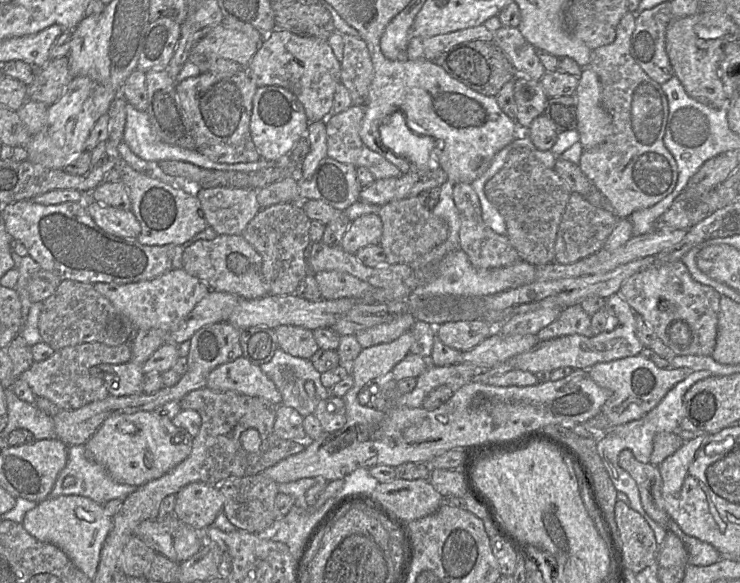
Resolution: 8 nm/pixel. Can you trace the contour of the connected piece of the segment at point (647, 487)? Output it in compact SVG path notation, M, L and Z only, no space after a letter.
M623 450L619 455L620 466L635 480L646 513L659 525L666 528L670 517L662 498L662 477L658 466L639 462L632 451Z

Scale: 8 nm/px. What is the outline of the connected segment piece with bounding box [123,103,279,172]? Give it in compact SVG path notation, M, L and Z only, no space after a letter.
M129 103L126 104L126 123L124 128L123 141L128 145L128 147L132 150L133 153L135 153L141 159L149 163L158 163L165 160L182 161L182 162L194 164L204 169L236 171L236 172L255 172L265 169L271 165L279 164L279 163L268 163L263 159L251 163L236 163L236 164L218 163L212 161L207 156L201 154L197 150L185 149L158 141L152 132L150 117L147 111L137 110L133 105Z

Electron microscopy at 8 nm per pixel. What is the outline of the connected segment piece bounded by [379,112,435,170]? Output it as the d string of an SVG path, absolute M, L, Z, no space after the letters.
M395 112L393 116L389 117L386 122L381 125L379 134L382 144L395 155L404 157L409 160L409 162L414 166L416 170L428 170L428 167L423 165L423 147L428 147L428 154L430 154L431 158L431 152L434 151L435 148L434 139L431 136L413 132L406 124L402 113Z

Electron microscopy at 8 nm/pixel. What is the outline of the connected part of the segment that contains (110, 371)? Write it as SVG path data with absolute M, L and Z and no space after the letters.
M131 361L124 364L99 364L99 378L103 379L108 395L126 396L144 393L142 365Z

